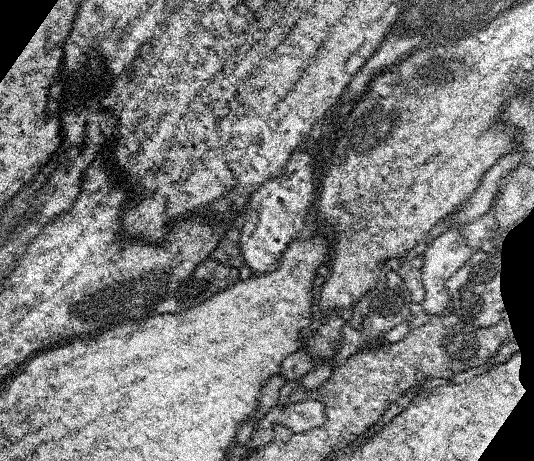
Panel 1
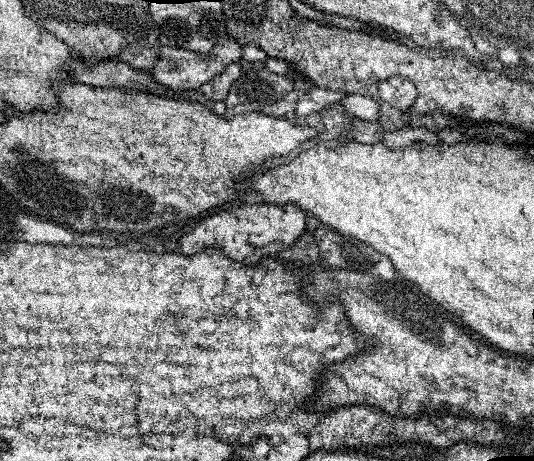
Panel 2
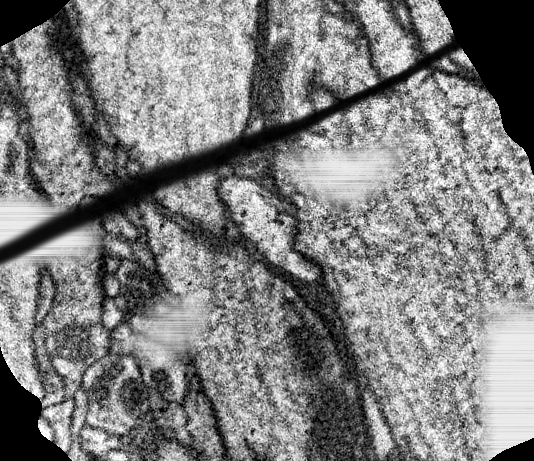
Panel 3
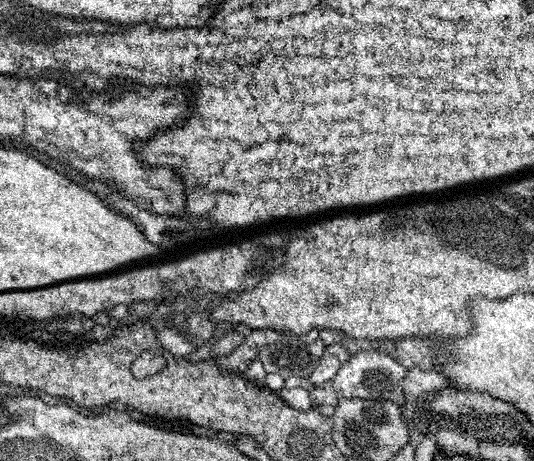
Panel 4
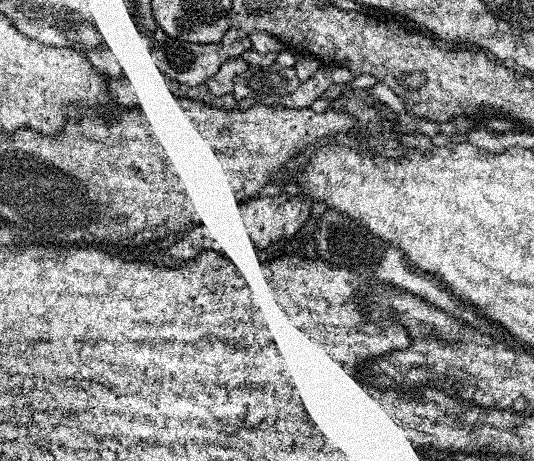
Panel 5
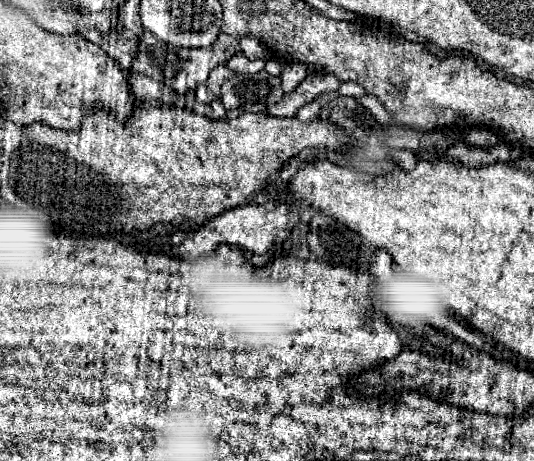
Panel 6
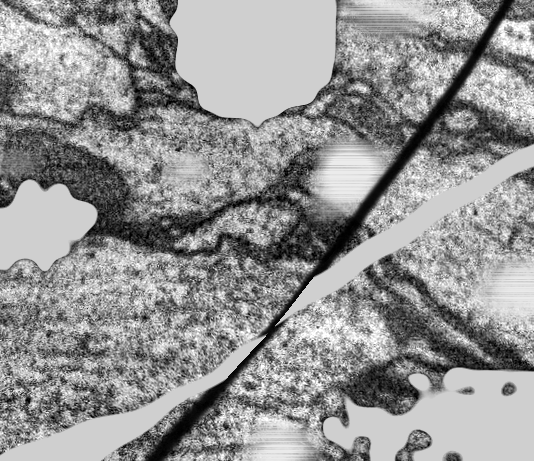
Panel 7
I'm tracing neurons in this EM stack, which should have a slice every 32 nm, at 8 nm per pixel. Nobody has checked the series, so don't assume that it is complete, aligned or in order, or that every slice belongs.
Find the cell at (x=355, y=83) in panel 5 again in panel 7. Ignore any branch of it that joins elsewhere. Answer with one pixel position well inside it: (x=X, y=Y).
(x=361, y=88)

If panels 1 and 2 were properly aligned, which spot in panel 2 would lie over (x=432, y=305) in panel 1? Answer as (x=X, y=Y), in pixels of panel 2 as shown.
(x=234, y=53)

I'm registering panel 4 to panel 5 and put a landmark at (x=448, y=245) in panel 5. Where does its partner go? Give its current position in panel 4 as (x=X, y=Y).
(x=106, y=240)

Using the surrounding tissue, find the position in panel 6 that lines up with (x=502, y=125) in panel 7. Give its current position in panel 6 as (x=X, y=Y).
(x=518, y=143)

